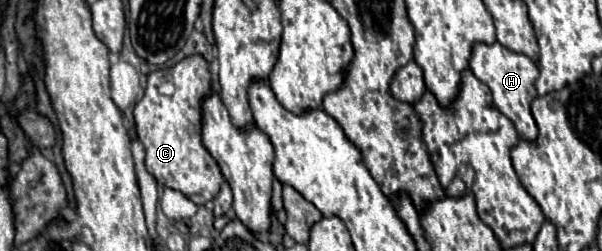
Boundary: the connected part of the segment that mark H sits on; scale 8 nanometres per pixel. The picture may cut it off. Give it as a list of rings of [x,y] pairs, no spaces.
[[[475,43],[471,61],[469,61],[469,69],[481,83],[485,83],[491,89],[493,107],[497,111],[501,111],[507,119],[511,119],[519,137],[533,141],[533,137],[537,137],[537,125],[533,121],[529,105],[537,97],[537,91],[535,91],[535,81],[537,81],[537,73],[539,73],[537,63],[523,53],[515,53],[507,47],[503,47],[501,43],[493,43],[493,45]]]

